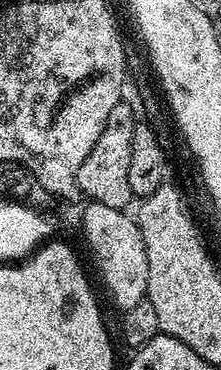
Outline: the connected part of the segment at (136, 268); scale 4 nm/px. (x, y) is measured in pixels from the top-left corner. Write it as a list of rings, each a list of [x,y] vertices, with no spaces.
[[[90,201],[87,209],[82,213],[82,233],[86,236],[86,245],[94,256],[94,265],[114,300],[118,311],[125,311],[136,307],[136,303],[147,300],[146,288],[148,287],[148,251],[144,247],[144,235],[140,231],[137,220],[129,217],[129,212],[117,209],[116,207],[104,207],[104,203]]]

